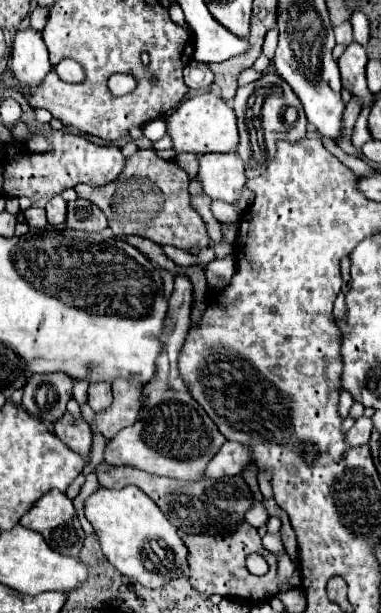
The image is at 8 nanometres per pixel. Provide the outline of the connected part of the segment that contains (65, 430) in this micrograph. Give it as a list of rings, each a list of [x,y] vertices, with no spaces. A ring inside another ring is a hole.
[[[65,413],[61,421],[53,423],[53,433],[69,445],[73,451],[87,455],[91,451],[91,427],[83,417],[73,417],[71,413]]]

